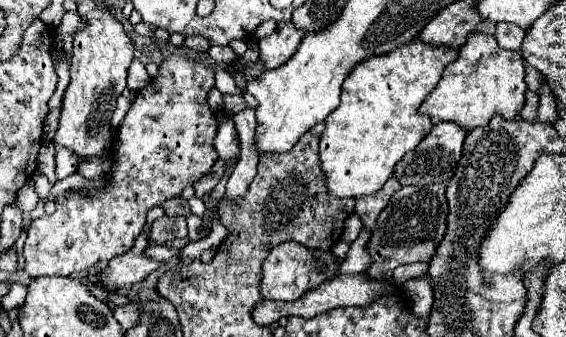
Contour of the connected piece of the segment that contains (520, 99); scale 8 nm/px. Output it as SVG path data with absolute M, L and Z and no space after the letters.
M473 32L465 46L459 50L459 58L451 62L435 86L435 90L423 100L419 112L437 122L457 122L467 130L487 126L493 116L515 120L525 104L525 66L521 52L503 50L495 36Z

